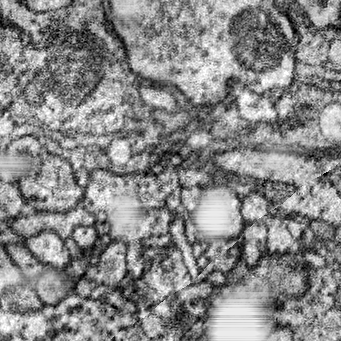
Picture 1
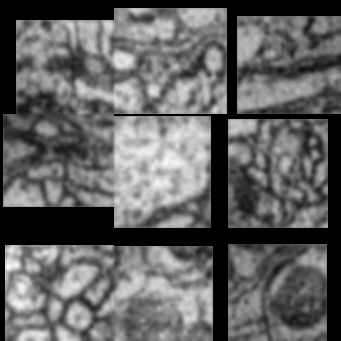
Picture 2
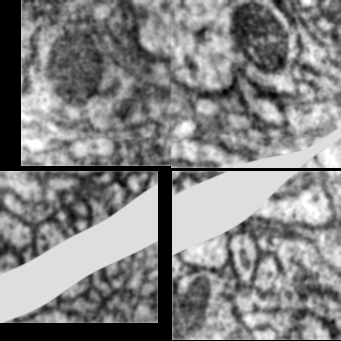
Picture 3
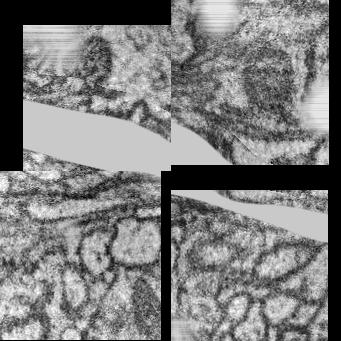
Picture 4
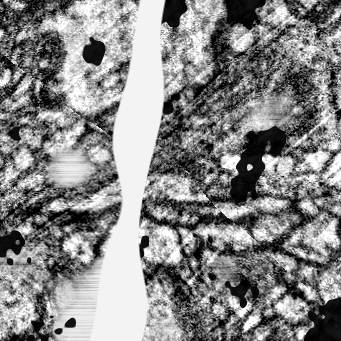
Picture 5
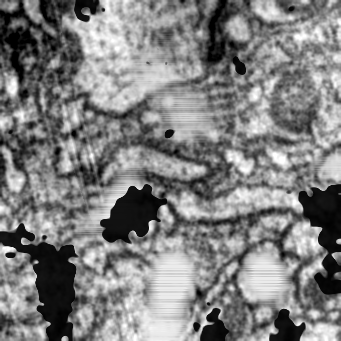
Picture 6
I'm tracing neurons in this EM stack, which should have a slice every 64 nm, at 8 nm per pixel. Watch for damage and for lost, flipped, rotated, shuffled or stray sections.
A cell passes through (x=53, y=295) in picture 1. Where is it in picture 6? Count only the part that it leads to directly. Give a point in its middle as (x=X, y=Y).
(x=285, y=299)

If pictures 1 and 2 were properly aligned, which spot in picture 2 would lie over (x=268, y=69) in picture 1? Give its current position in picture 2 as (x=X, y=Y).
(x=297, y=323)

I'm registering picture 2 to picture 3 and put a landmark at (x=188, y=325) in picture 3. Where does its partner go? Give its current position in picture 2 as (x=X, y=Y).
(x=248, y=204)

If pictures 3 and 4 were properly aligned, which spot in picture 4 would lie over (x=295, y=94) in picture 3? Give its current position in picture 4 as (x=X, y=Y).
(x=97, y=106)

